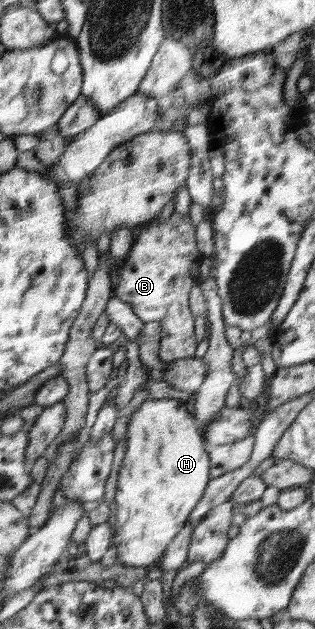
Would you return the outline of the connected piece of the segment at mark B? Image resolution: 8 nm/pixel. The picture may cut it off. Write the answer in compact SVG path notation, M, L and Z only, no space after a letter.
M172 209L164 219L155 219L136 231L137 237L127 253L113 297L127 302L143 322L159 321L162 327L159 348L161 361L193 358L197 349L197 337L187 297L199 279L199 265L193 265L199 261L195 225L189 221L189 216Z

